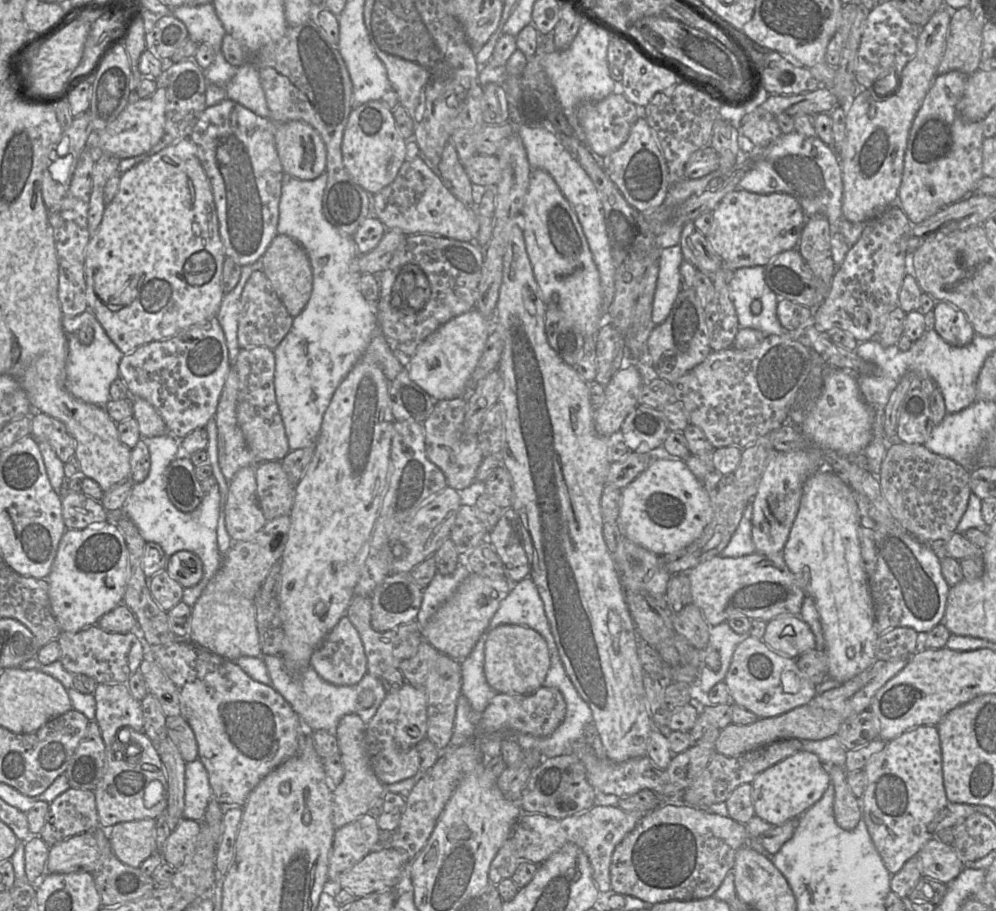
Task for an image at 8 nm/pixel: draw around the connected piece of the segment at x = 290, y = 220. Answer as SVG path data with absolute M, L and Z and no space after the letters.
M326 172L314 180L301 180L285 173L282 178L277 233L293 238L304 248L309 257L313 274L312 292L306 306L299 315L293 318L289 332L273 349L276 401L290 450L315 444L324 413L335 390L360 360L378 330L374 305L365 300L359 288L362 274L358 271L355 262L358 252L353 238L336 229L323 214L322 198L326 183Z

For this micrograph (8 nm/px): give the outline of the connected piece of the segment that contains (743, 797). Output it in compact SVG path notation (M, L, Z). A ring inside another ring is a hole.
M751 784L738 786L725 801L718 807L710 807L709 811L722 817L729 817L733 821L746 824L755 815L752 799Z

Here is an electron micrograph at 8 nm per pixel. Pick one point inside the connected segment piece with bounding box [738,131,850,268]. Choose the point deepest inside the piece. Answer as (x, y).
(808, 169)

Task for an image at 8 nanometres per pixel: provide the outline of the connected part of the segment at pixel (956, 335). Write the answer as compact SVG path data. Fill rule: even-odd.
M943 302L934 307L934 329L947 344L954 347L968 345L976 334L962 311L954 310Z

